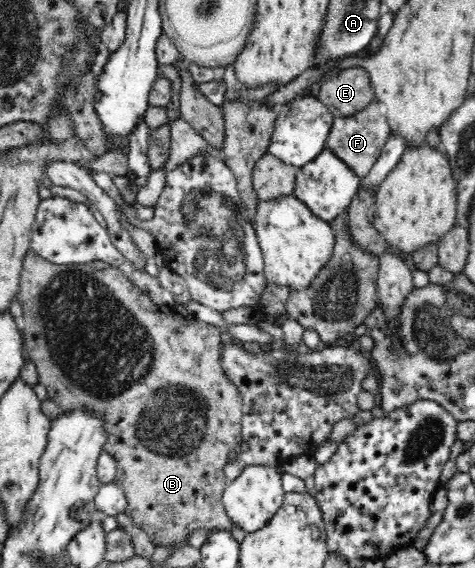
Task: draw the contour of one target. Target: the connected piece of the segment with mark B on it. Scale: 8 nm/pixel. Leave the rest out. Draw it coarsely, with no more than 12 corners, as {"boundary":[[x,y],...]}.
{"boundary":[[32,250],[26,356],[155,546],[232,530],[221,329]]}

